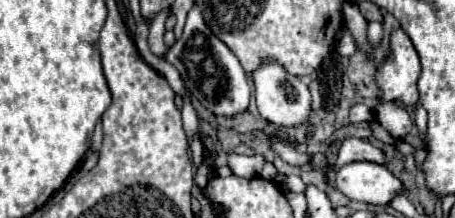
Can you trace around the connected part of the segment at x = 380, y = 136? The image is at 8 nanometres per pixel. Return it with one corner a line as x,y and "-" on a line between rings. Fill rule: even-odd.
373,120
369,122
370,129
372,131
372,135
379,141
392,144
392,143
399,143
401,142
398,139
392,137
387,130
385,130
377,121

